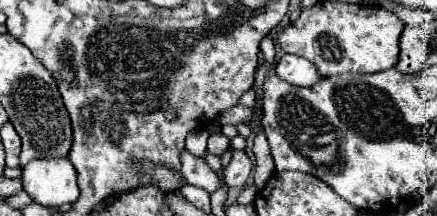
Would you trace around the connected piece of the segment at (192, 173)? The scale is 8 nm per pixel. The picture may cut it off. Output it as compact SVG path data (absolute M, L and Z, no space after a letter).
M184 151L180 161L182 161L182 175L186 177L186 183L202 187L210 195L222 187L222 181L218 179L218 175L206 163L200 163L198 157L194 157L188 151Z

